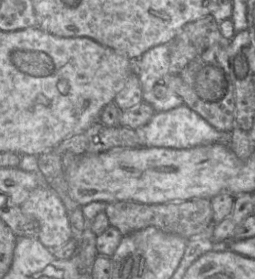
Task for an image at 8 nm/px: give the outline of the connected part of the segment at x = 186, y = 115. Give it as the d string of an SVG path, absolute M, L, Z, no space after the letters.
M185 104L169 111L156 112L147 124L135 129L135 132L139 138L139 147L189 149L215 143L229 146L232 139L232 132L218 131Z

